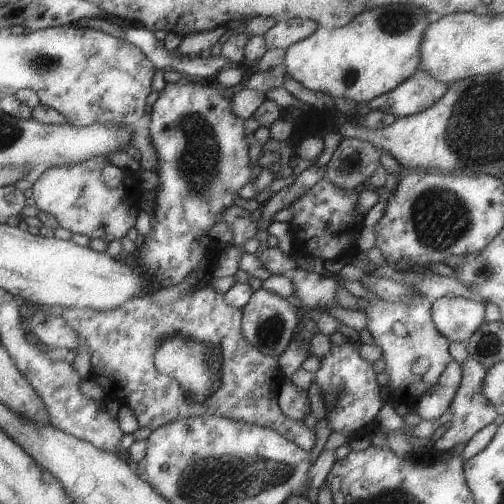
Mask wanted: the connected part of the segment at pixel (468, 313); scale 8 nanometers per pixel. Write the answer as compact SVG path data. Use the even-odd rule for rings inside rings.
M440 297L431 304L431 314L442 336L451 342L467 342L486 322L486 305L462 297Z

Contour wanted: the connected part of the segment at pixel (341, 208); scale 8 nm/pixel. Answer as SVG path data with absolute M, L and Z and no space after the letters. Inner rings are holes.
M321 178L312 190L308 190L304 196L300 196L294 204L290 204L290 212L294 212L291 226L296 232L298 242L306 244L306 252L328 260L340 260L340 258L353 258L357 251L356 240L363 224L358 218L358 192L355 189L342 190L330 180Z

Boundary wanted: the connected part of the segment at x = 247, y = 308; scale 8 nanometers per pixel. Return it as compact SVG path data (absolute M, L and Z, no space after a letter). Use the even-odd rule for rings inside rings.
M259 289L253 292L250 302L242 308L242 336L255 346L262 354L279 358L288 348L294 330L298 326L298 314L294 304L288 302L286 298L266 290Z

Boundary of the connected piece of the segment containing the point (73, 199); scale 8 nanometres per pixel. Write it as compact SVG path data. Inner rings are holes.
M92 156L80 164L64 164L42 172L28 195L30 202L52 214L60 227L109 243L121 240L135 227L145 195L139 184L136 173L115 166L106 156Z

